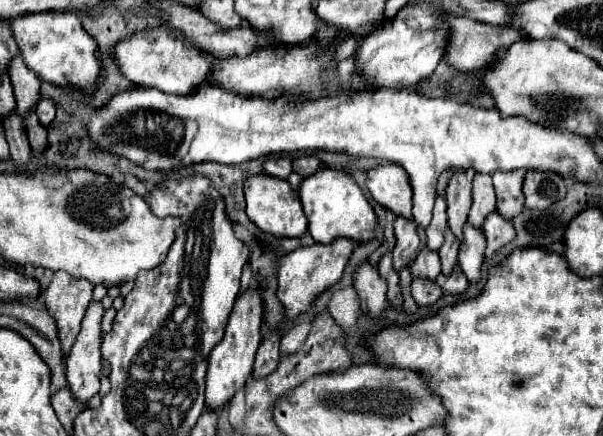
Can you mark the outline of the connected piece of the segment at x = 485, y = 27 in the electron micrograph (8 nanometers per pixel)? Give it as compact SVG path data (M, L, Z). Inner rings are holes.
M449 16L449 18L445 18L445 24L451 30L451 42L447 46L445 60L451 66L455 66L459 72L475 72L475 70L481 70L485 66L491 66L501 48L509 48L511 44L515 44L519 40L529 40L527 32L523 32L523 30L515 30L509 26L491 26L491 24L475 22L471 18Z

